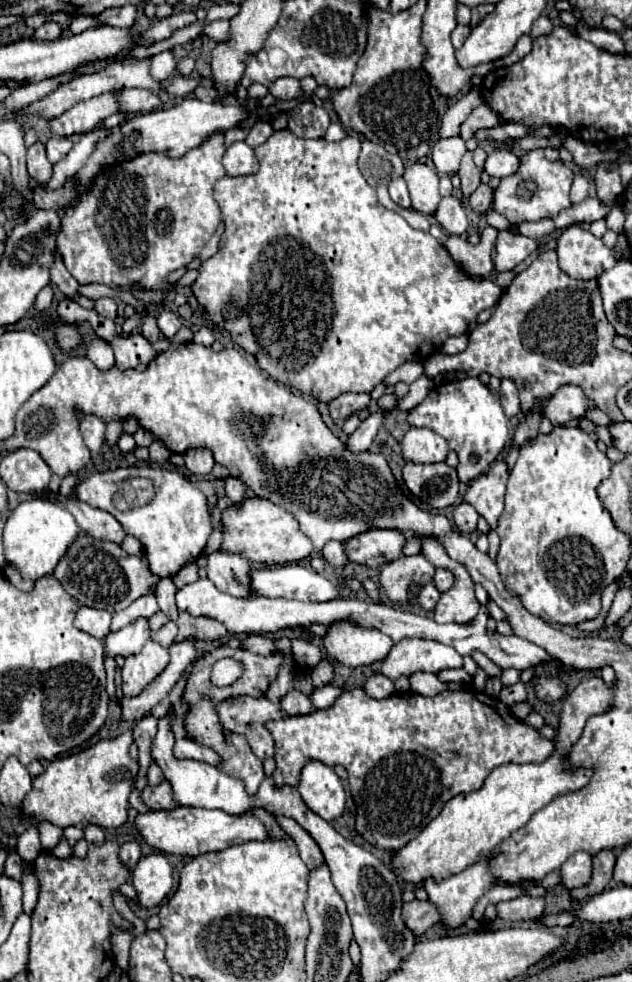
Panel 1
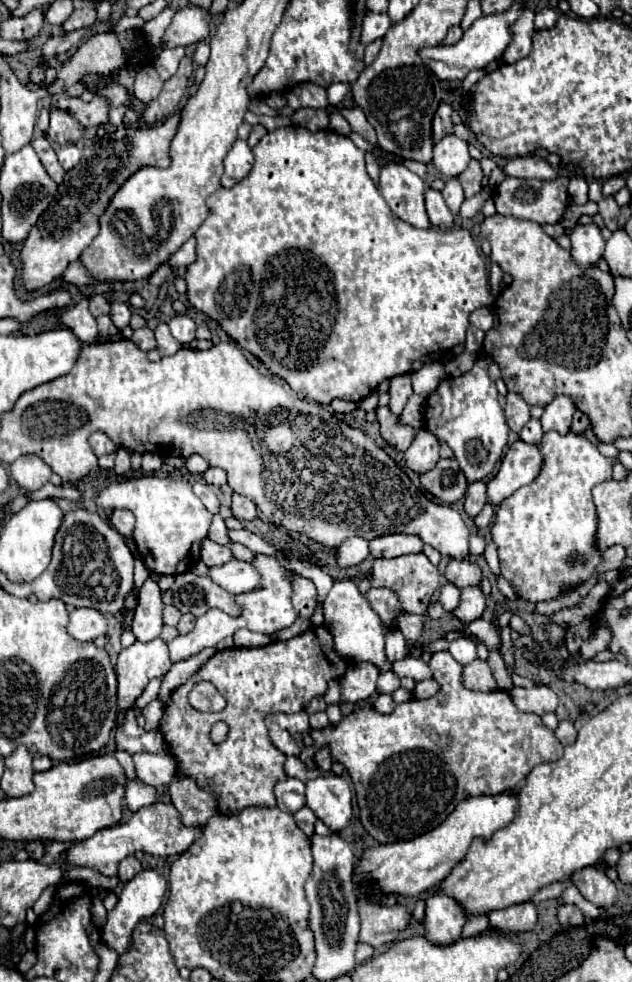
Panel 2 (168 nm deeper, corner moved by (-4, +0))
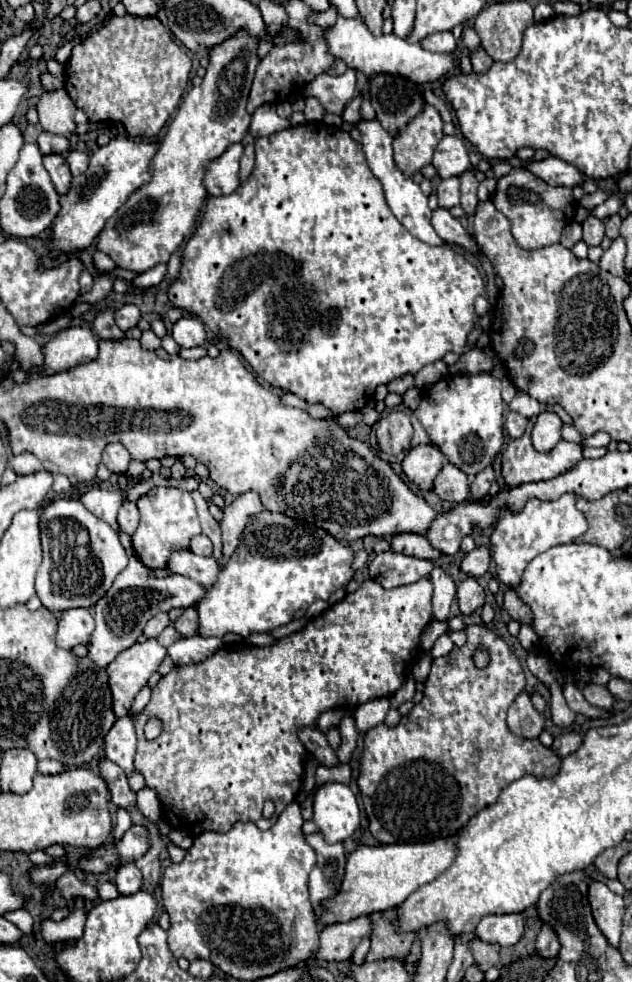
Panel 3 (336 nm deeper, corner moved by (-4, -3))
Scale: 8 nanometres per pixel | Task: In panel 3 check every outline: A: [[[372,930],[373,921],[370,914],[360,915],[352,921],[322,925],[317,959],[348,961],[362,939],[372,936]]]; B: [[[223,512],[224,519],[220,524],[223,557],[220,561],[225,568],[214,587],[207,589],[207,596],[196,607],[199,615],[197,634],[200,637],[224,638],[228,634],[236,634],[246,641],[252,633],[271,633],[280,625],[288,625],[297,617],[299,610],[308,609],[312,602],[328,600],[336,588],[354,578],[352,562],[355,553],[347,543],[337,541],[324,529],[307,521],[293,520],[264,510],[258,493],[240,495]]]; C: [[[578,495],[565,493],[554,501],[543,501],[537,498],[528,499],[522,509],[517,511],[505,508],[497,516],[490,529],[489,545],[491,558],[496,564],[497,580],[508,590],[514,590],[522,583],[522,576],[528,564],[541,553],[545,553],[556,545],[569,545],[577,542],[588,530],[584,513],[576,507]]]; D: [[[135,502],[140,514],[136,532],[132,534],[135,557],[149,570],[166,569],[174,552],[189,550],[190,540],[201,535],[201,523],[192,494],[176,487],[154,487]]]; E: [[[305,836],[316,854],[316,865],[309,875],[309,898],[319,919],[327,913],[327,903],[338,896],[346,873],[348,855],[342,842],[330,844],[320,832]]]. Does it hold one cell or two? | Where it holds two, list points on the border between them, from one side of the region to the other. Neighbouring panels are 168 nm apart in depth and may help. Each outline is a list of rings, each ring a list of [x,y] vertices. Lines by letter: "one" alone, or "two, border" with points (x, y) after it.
A: one
B: two, border (263, 510), (258, 512), (245, 525), (241, 533), (239, 545), (224, 563)
C: one
D: one
E: one

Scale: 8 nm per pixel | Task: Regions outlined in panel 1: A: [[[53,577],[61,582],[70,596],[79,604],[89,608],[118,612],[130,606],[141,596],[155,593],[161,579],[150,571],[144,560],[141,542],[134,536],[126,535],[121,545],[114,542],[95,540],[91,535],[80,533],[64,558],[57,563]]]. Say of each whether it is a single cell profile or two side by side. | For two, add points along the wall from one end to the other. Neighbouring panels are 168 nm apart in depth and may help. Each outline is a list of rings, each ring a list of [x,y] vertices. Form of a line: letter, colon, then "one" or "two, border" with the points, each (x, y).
A: two, border (121, 545), (128, 553), (143, 558)

